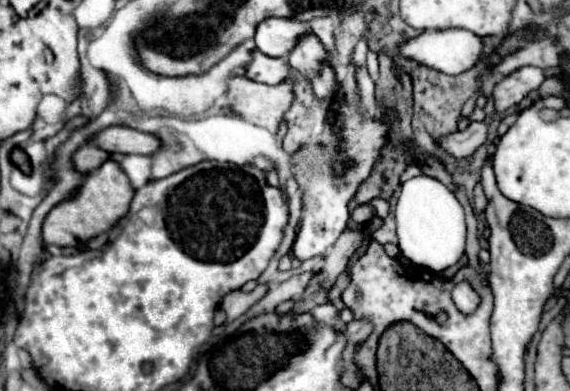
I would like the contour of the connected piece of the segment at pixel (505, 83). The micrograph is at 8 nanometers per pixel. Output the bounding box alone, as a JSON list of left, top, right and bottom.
[493,66,545,112]

